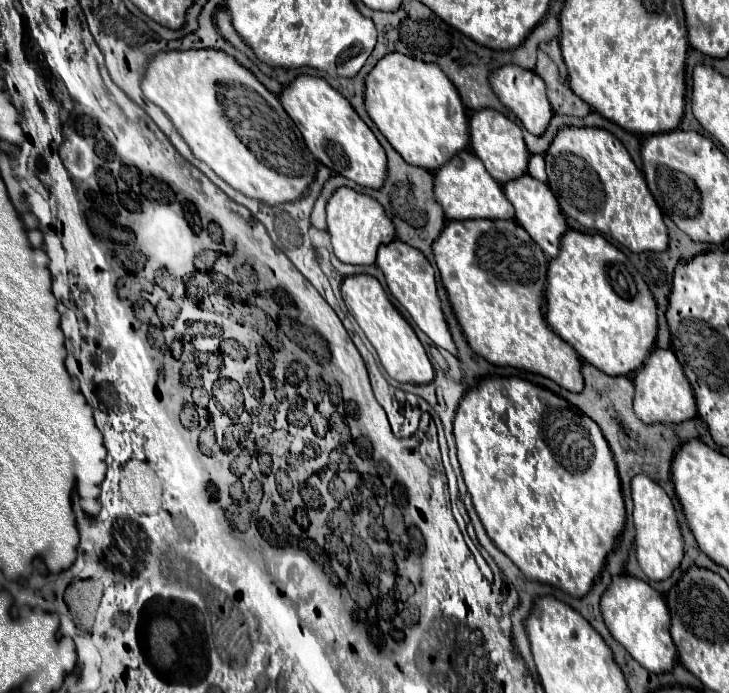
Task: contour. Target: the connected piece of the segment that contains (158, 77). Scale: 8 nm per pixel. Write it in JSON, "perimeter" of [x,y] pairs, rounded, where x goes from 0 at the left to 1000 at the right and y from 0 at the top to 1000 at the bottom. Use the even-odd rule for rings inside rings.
{"perimeter":[[[303,72],[218,75],[202,92],[193,130],[235,170],[267,228],[342,286],[377,297],[407,289],[429,263],[438,234],[421,216],[383,141],[314,78]]]}

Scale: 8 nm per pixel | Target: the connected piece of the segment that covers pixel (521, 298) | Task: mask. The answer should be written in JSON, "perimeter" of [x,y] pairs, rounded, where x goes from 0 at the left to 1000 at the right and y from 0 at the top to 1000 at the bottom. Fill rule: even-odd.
{"perimeter":[[[621,317],[610,323],[605,341],[594,349],[594,369],[621,453],[652,511],[679,528],[704,528],[742,540],[783,566],[794,566],[800,560],[794,514],[753,473],[748,462],[745,418],[750,372],[717,326],[704,317]]]}

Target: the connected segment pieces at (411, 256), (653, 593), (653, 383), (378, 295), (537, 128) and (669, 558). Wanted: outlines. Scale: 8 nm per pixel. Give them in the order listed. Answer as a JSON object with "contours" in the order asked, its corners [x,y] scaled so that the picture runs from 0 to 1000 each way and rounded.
{"contours":[[[[539,346],[536,352],[525,352],[517,364],[517,384],[523,387],[523,392],[528,395],[528,407],[531,416],[536,421],[536,427],[542,427],[553,444],[564,453],[564,459],[569,462],[569,468],[594,491],[597,499],[616,505],[619,511],[627,511],[619,479],[610,468],[605,442],[602,442],[602,430],[599,430],[599,413],[597,413],[597,392],[594,384],[586,378],[586,372],[567,355],[561,355],[553,346]]],[[[855,828],[855,831],[841,831],[838,837],[838,846],[830,851],[827,863],[824,863],[824,886],[827,886],[827,895],[838,912],[838,918],[882,961],[888,964],[890,970],[918,970],[926,958],[926,947],[929,947],[929,938],[926,938],[926,929],[920,924],[920,915],[918,915],[918,883],[915,883],[915,874],[907,863],[907,857],[901,851],[896,851],[888,840],[877,837],[877,834],[868,834],[863,828]]],[[[898,502],[885,525],[871,537],[871,574],[868,574],[868,592],[885,612],[909,609],[909,612],[931,612],[951,600],[956,600],[953,589],[953,571],[945,557],[945,548],[940,545],[940,537],[934,525],[929,522],[929,514],[920,505]]],[[[506,395],[476,398],[468,413],[468,424],[479,453],[490,462],[506,494],[520,511],[520,519],[531,540],[545,551],[564,551],[564,554],[588,554],[597,543],[597,534],[586,517],[580,496],[575,494],[572,482],[561,470],[561,465],[547,453],[547,447],[534,436],[523,407]]],[[[695,92],[695,95],[687,95],[679,104],[674,104],[671,121],[674,121],[679,139],[715,173],[715,179],[723,185],[723,190],[728,190],[734,196],[748,190],[748,185],[759,167],[759,159],[748,139],[748,118],[731,101]]],[[[874,684],[866,693],[868,716],[868,753],[871,753],[871,802],[879,823],[890,837],[912,837],[937,805],[937,776],[929,756],[926,733],[915,710],[885,684]]]]}

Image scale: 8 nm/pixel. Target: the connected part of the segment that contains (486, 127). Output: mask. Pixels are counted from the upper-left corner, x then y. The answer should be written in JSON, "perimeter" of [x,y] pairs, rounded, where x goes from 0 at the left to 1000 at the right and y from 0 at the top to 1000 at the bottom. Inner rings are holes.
{"perimeter":[[[663,156],[663,159],[649,162],[643,167],[643,199],[646,199],[649,219],[660,228],[668,248],[684,266],[693,266],[695,260],[704,260],[704,257],[720,251],[720,237],[726,231],[726,219],[717,205],[717,190],[695,167],[684,165],[682,159],[674,159],[674,156]]]}

